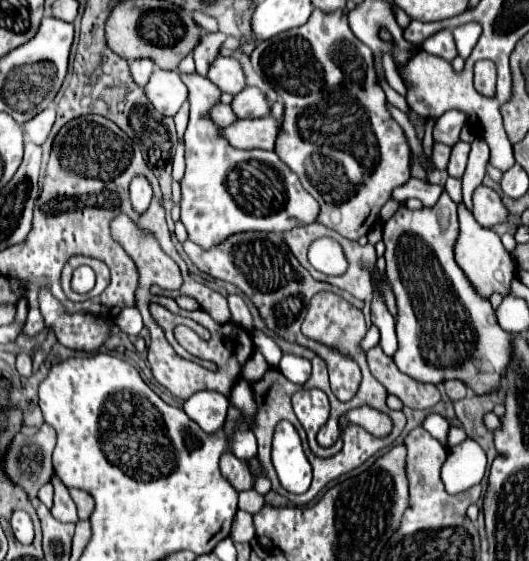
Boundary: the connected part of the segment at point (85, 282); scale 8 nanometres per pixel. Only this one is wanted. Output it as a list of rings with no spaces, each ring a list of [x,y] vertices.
[[[79,267],[79,269],[75,269],[71,285],[73,285],[73,291],[77,291],[77,293],[89,293],[93,289],[93,285],[95,285],[95,273],[93,273],[93,269],[91,267]]]

